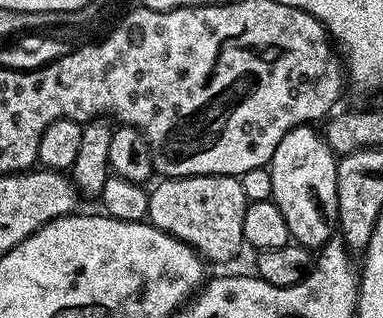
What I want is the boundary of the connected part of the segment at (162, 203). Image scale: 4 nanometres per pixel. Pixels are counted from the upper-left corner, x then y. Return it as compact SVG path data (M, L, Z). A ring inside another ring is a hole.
M237 176L164 177L159 182L148 193L147 222L190 245L209 264L228 263L239 253L240 247L245 246L242 217L246 217L249 202L246 193L242 193L242 185Z

